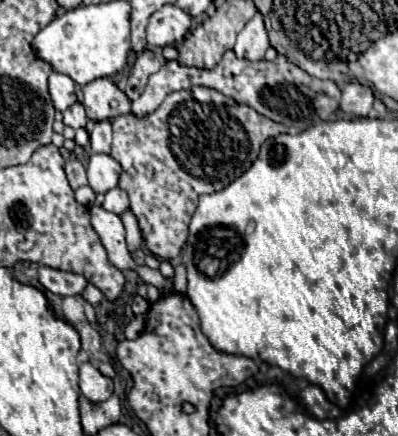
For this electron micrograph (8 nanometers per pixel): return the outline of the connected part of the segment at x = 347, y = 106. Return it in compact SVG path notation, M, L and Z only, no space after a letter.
M348 82L342 86L340 108L344 112L354 114L356 118L368 116L372 110L372 102L374 102L374 94L370 86L364 86L360 82Z

